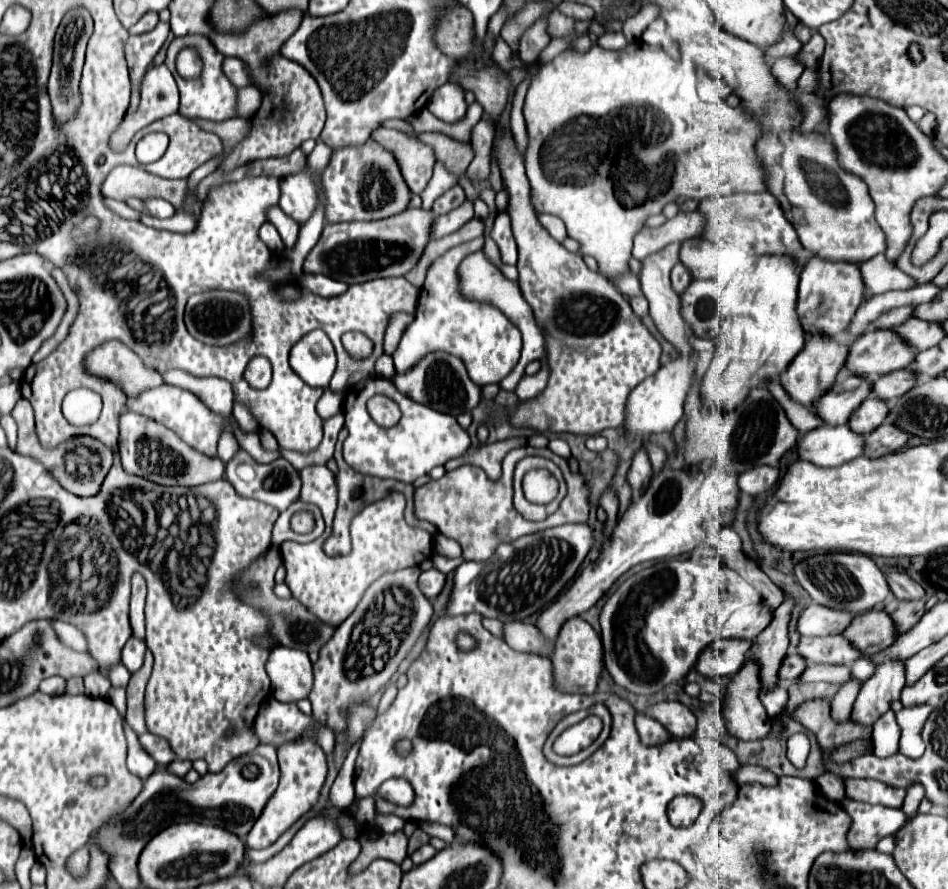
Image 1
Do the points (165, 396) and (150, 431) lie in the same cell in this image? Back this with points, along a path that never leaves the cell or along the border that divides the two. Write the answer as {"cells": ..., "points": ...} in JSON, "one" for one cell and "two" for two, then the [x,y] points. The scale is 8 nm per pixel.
{"cells":"two","points":[[125,411],[143,414],[163,424],[174,432],[179,439],[182,439],[183,443],[197,450],[200,454]]}

